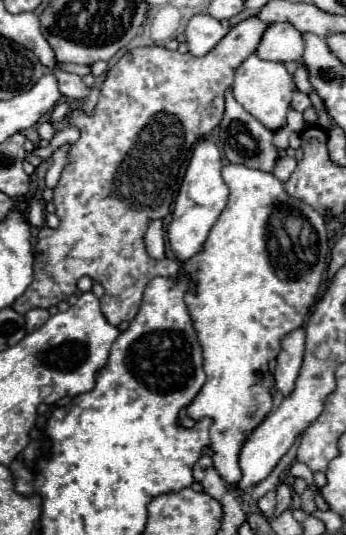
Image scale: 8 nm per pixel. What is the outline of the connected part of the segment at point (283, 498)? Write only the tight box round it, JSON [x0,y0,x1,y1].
[274,483,292,517]

